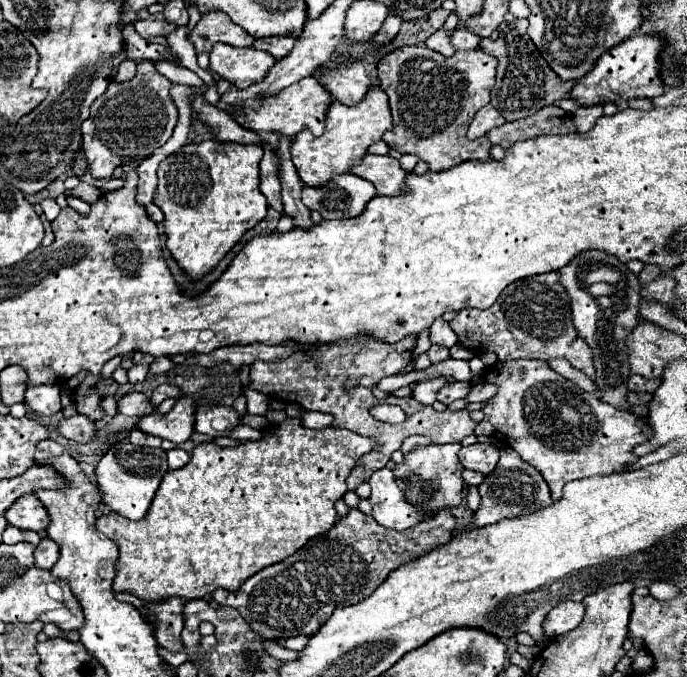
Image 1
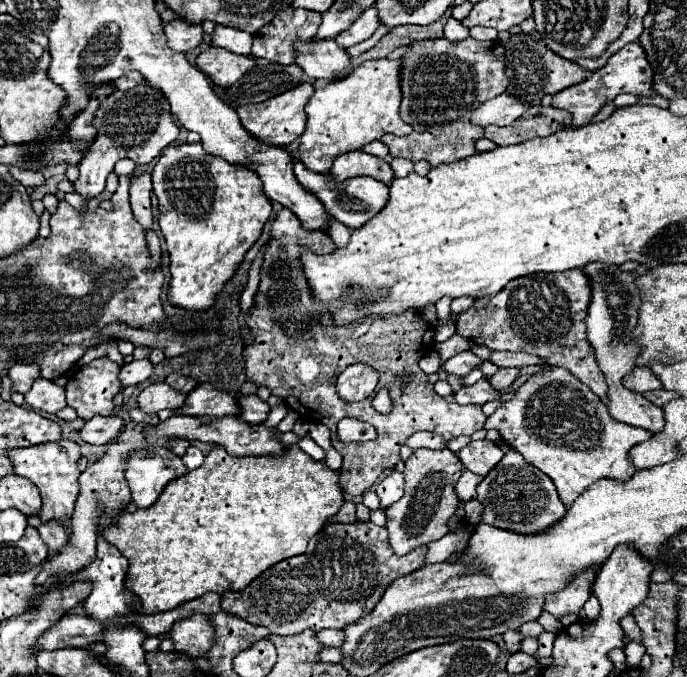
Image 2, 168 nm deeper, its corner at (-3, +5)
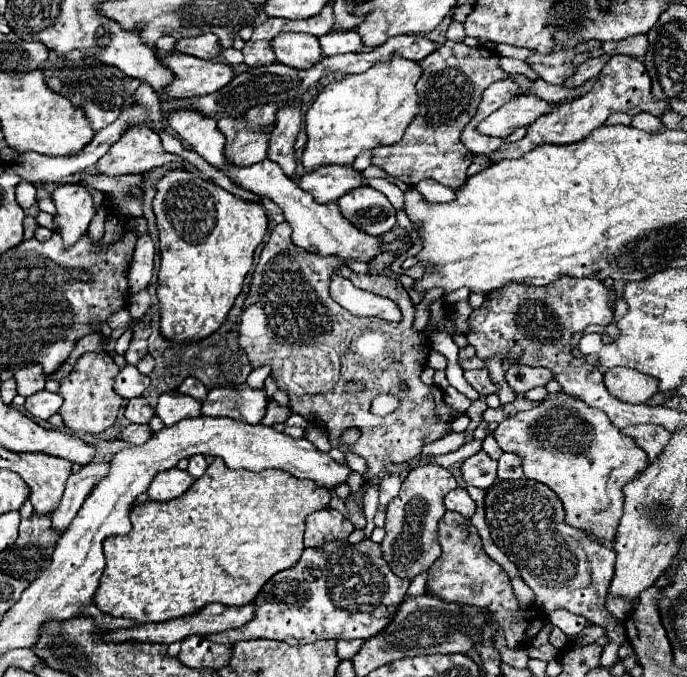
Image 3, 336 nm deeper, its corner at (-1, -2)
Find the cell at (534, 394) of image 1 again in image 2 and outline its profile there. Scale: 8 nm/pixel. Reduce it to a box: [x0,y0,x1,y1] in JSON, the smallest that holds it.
[484,367,652,507]

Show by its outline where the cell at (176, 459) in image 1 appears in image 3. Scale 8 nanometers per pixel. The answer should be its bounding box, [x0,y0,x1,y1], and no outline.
[188,456,206,478]

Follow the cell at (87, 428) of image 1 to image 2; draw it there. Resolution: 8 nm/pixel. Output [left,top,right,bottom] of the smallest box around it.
[80,417,124,447]

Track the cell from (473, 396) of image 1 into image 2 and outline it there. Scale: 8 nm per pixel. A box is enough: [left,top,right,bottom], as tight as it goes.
[490,367,520,391]

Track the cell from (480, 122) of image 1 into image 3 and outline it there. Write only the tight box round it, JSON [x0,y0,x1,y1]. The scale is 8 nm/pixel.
[476,94,550,138]

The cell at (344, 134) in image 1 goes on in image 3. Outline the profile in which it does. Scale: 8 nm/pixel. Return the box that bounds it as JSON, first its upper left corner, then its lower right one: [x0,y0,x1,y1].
[302,58,420,170]

